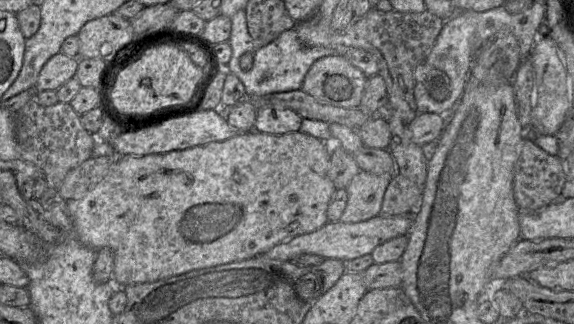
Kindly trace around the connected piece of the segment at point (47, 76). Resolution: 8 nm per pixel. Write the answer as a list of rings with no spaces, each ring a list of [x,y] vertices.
[[[58,53],[47,61],[39,73],[35,89],[37,92],[57,91],[76,76],[79,58]]]

